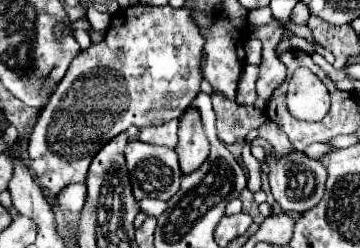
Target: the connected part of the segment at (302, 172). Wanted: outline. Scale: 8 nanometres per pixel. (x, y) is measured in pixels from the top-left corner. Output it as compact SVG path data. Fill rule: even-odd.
M294 150L292 154L288 154L284 158L276 158L272 154L268 166L272 168L272 172L270 172L270 190L272 190L272 196L274 196L276 204L286 214L290 214L290 212L302 214L302 212L314 208L320 202L320 198L324 194L324 182L326 182L326 170L320 164L320 160L312 160L312 158L304 156L302 152Z

